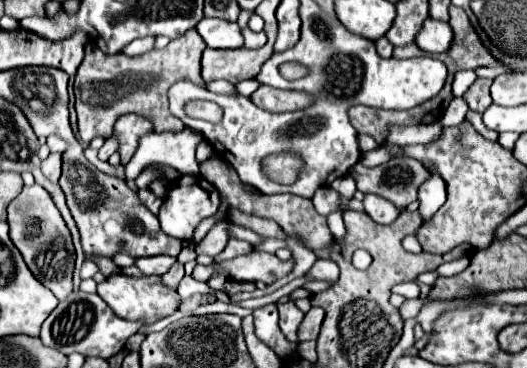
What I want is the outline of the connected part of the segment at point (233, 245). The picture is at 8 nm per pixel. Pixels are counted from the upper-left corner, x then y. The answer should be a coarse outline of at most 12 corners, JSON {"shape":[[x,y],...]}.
{"shape":[[229,239],[227,247],[215,261],[235,259],[253,251],[251,243]]}

